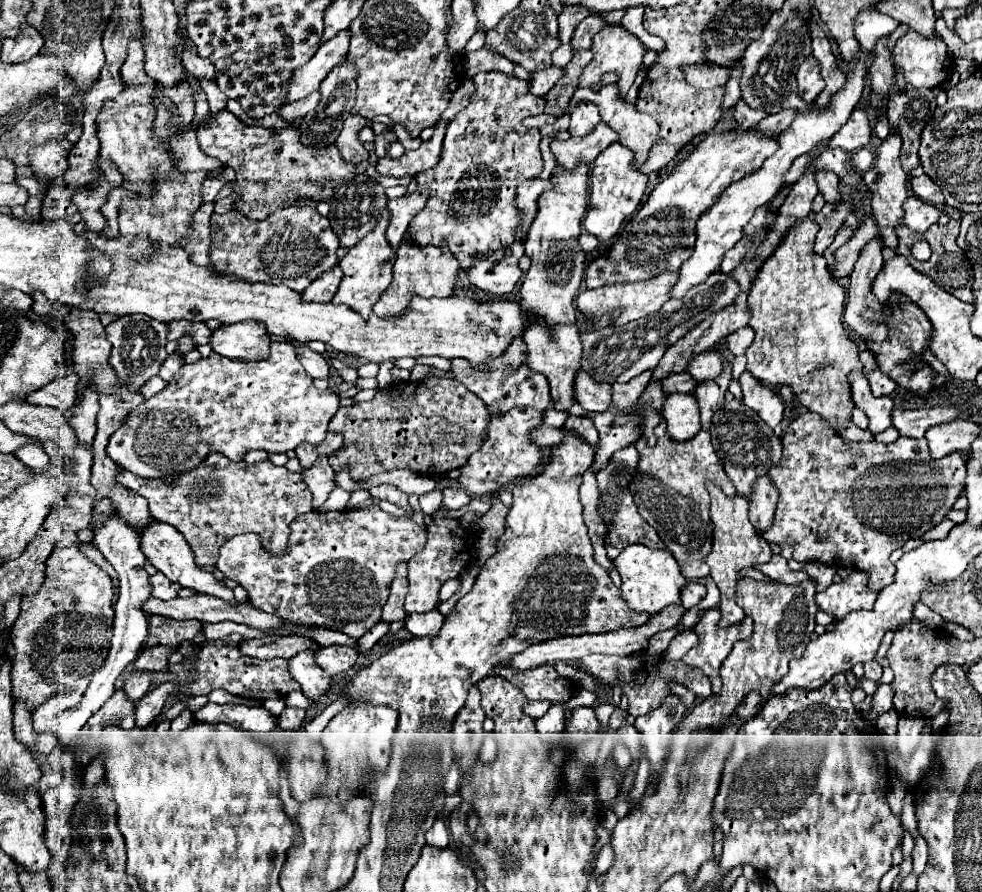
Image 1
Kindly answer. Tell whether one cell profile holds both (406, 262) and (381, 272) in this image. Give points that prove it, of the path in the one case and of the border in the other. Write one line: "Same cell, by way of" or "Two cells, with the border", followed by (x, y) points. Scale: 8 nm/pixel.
Two cells, with the border (372, 312), (375, 303), (377, 303), (385, 289), (391, 284), (393, 265), (396, 261), (396, 250)

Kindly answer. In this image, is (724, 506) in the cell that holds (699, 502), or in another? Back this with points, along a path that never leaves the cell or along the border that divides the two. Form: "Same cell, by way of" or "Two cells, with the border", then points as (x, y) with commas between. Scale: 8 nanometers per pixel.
Two cells, with the border (713, 524), (710, 518), (710, 495), (707, 491), (706, 484)

